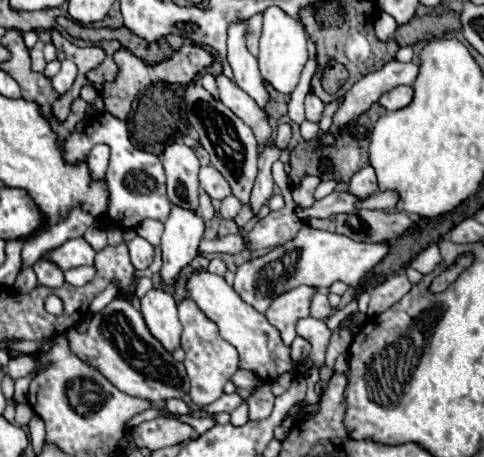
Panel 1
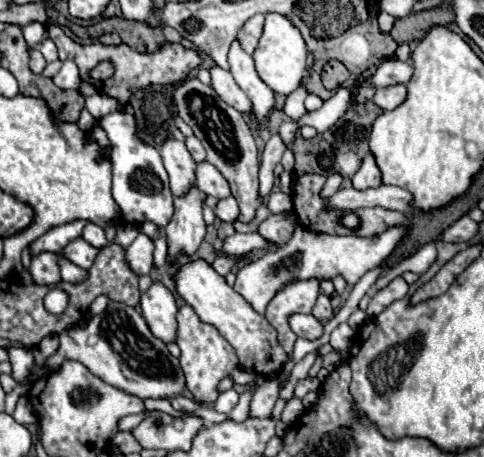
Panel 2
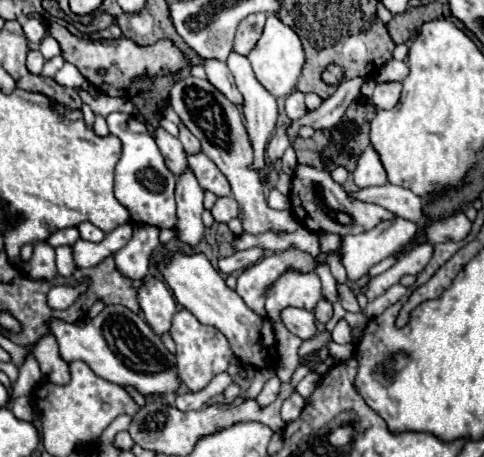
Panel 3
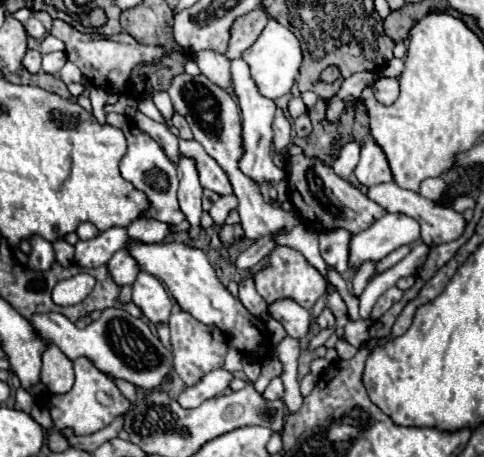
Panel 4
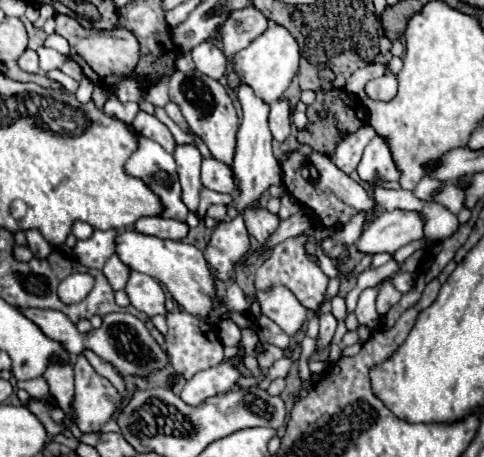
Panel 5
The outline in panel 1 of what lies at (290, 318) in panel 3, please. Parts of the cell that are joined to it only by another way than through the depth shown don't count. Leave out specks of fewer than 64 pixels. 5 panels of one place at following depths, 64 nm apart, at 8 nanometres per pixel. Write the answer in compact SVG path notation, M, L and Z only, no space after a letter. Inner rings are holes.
M312 316L308 318L300 318L296 322L296 332L298 336L306 338L310 344L312 344L312 350L310 350L310 358L316 366L322 366L324 364L324 354L326 354L326 346L328 346L328 340L330 340L330 330L326 326L324 320L316 320Z

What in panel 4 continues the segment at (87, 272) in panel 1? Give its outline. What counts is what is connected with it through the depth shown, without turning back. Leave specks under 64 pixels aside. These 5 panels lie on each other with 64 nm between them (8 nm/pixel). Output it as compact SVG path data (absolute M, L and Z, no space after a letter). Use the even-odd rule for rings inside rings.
M58 240L58 242L54 244L54 252L56 252L56 260L58 260L62 266L72 264L74 246L70 246L66 240Z

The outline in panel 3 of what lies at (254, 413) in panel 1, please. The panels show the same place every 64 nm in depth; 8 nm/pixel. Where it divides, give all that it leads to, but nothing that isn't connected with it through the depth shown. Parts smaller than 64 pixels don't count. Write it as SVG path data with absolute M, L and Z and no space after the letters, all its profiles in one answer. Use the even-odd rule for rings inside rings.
M272 376L268 382L266 382L266 386L264 386L264 390L256 396L256 402L260 404L260 406L268 406L268 404L272 404L276 398L278 398L278 394L280 394L280 380L278 380L278 376Z

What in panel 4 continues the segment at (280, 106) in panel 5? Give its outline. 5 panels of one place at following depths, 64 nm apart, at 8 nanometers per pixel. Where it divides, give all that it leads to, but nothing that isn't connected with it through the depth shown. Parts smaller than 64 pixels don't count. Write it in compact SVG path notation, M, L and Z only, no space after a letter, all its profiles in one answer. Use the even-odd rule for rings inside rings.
M282 108L276 110L276 116L274 116L274 124L272 124L272 130L274 130L274 148L276 150L282 150L288 146L288 142L292 140L292 126L284 114Z

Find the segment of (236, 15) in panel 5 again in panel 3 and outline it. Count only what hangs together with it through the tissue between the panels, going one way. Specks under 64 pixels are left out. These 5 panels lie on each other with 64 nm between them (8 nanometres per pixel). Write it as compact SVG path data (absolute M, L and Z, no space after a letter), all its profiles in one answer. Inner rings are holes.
M252 14L248 18L244 18L240 24L238 24L238 30L236 30L236 38L234 38L234 52L240 52L240 54L248 54L258 38L262 36L262 28L264 28L264 22L266 22L266 14Z

